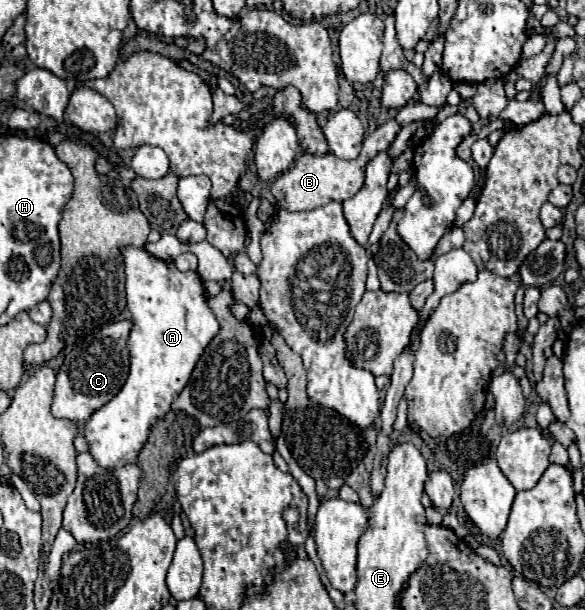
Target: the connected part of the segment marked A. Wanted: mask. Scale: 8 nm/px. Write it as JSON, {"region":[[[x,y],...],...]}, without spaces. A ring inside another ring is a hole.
{"region":[[[124,246],[120,250],[120,256],[124,260],[124,272],[126,272],[126,302],[128,310],[132,312],[132,324],[134,324],[128,338],[130,374],[124,388],[108,404],[104,404],[104,408],[96,410],[90,416],[84,432],[90,446],[88,452],[92,452],[96,462],[104,468],[116,468],[128,462],[136,462],[150,428],[158,418],[162,418],[170,410],[172,400],[184,390],[204,348],[220,330],[220,324],[208,306],[206,286],[200,280],[198,272],[180,272],[172,262],[156,258],[148,250],[136,246]]]}

